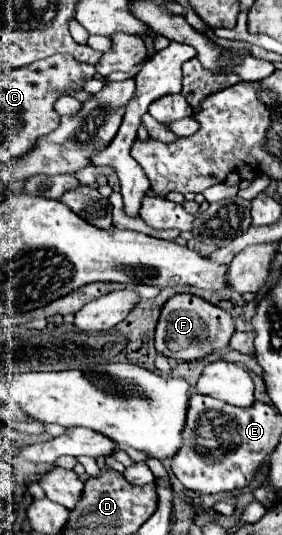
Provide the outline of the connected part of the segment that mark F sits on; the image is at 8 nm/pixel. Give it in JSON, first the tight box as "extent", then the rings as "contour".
{"extent":[154,295,236,363],"contour":[[[174,295],[162,307],[154,343],[160,355],[174,359],[178,363],[194,363],[194,361],[200,361],[204,355],[224,349],[230,343],[230,337],[234,335],[234,331],[236,331],[234,321],[226,311],[194,295]]]}

